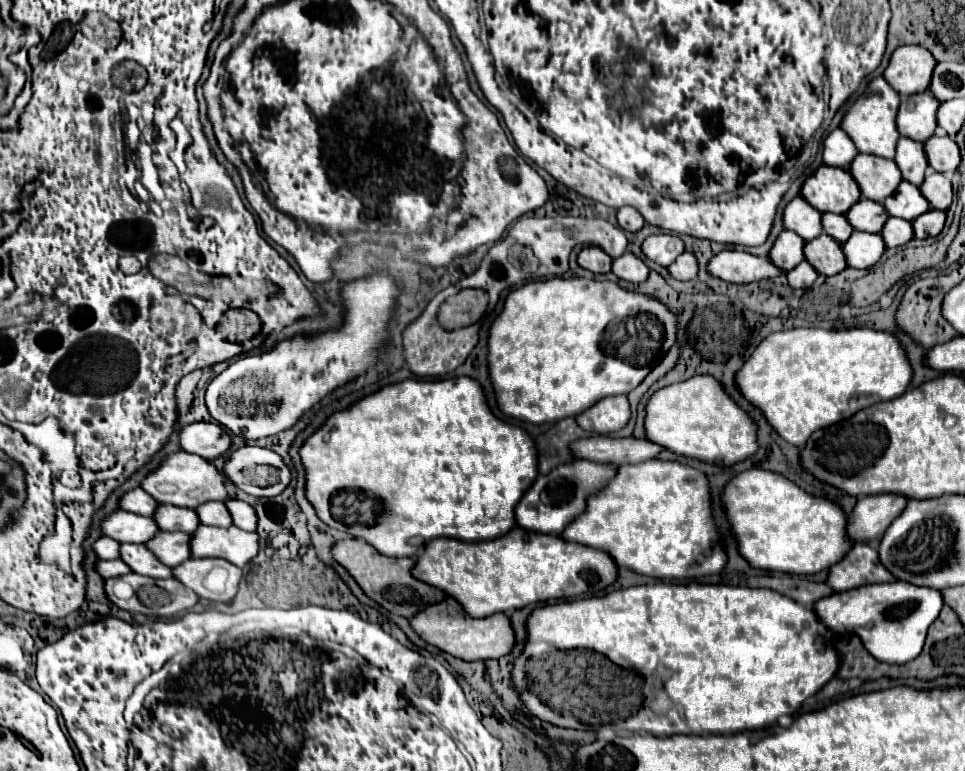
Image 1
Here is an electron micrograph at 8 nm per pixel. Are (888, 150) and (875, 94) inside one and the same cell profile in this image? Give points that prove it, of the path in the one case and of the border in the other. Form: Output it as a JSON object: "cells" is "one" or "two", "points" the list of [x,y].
{"cells":"one","points":[[877,144]]}

